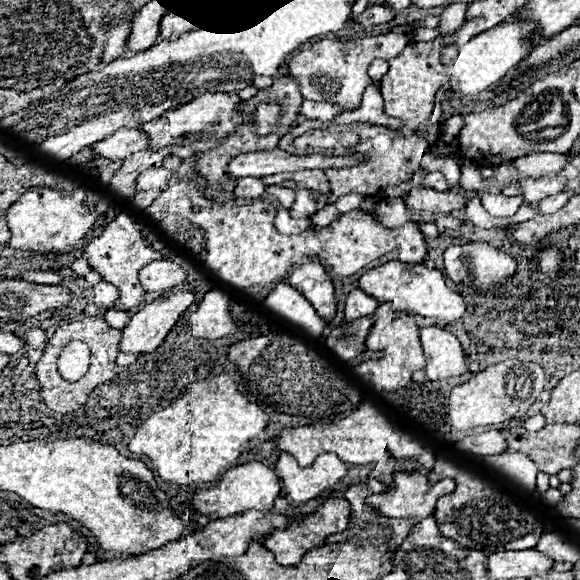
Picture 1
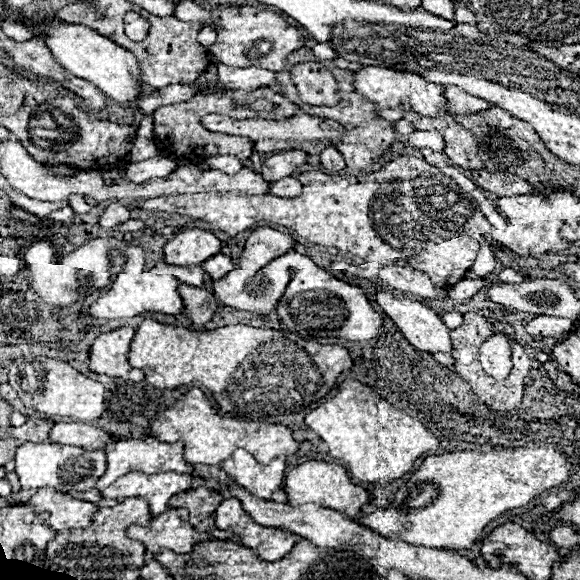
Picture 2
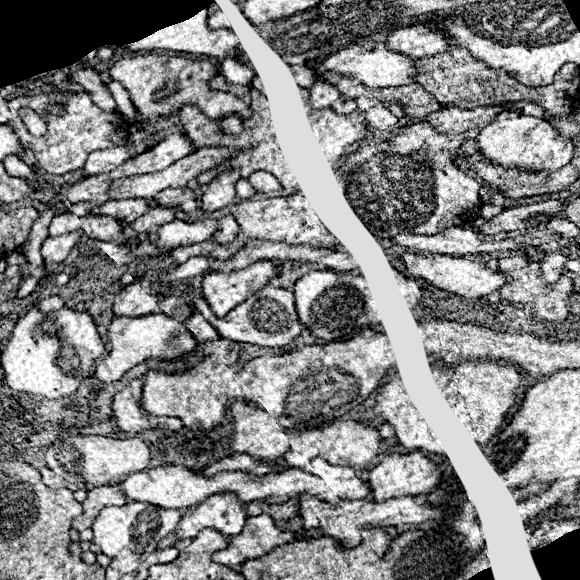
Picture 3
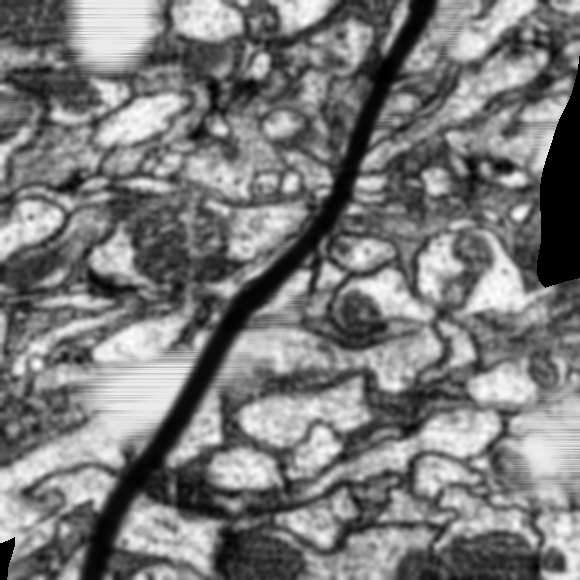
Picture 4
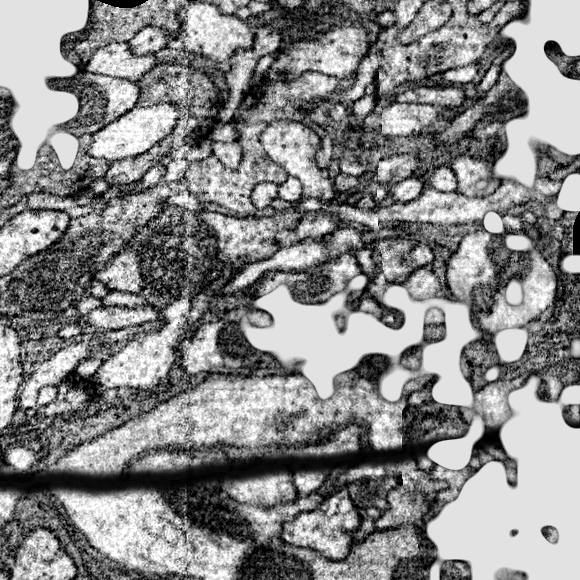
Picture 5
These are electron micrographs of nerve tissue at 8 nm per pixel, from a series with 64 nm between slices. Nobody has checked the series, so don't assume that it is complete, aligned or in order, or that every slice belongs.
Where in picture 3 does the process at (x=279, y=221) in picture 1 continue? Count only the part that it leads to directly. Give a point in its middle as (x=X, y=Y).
(x=229, y=230)

